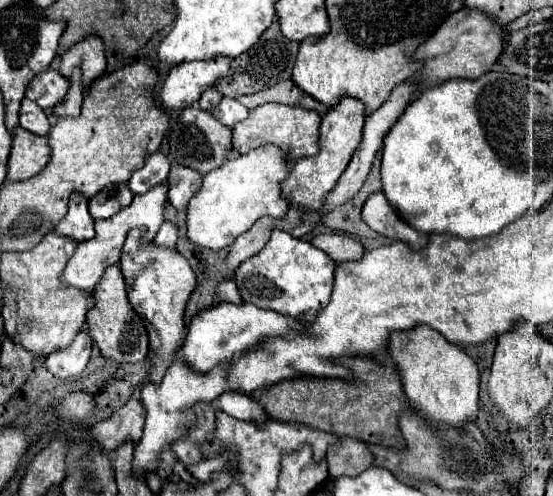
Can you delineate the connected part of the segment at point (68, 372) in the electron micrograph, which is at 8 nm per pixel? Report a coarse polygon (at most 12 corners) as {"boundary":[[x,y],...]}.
{"boundary":[[79,333],[45,359],[59,379],[77,377],[91,357],[91,337]]}

